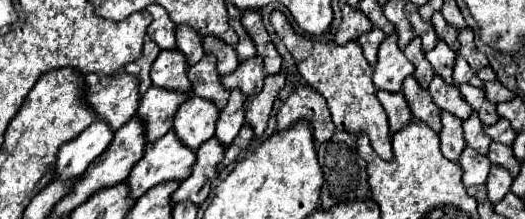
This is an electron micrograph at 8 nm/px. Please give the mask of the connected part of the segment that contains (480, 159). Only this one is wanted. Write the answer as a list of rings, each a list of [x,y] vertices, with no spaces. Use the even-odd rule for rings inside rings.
[[[466,147],[464,153],[460,155],[460,161],[458,161],[458,163],[460,163],[462,169],[464,169],[464,177],[462,177],[464,187],[484,185],[484,183],[486,183],[492,163],[490,163],[484,155],[480,155],[480,153],[472,151],[470,147]]]

